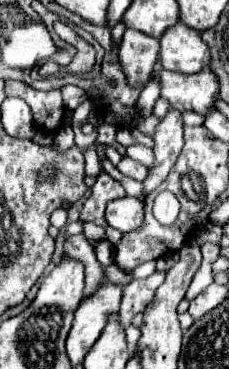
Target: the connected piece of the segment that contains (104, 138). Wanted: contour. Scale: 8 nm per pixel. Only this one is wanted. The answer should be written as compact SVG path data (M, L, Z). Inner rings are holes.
M101 122L101 124L99 124L97 144L111 144L113 148L117 148L117 152L119 152L121 156L125 156L125 148L123 148L121 144L117 144L115 132L117 132L117 126L113 126L113 124L109 124L109 122Z

